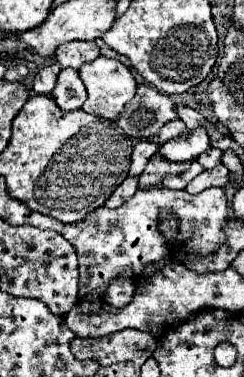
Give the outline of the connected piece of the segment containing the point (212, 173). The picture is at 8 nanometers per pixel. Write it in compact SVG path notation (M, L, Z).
M218 165L214 169L206 169L198 177L194 177L188 183L186 191L196 195L196 193L200 193L200 191L204 191L208 187L224 187L226 183L228 183L228 169L224 165Z

